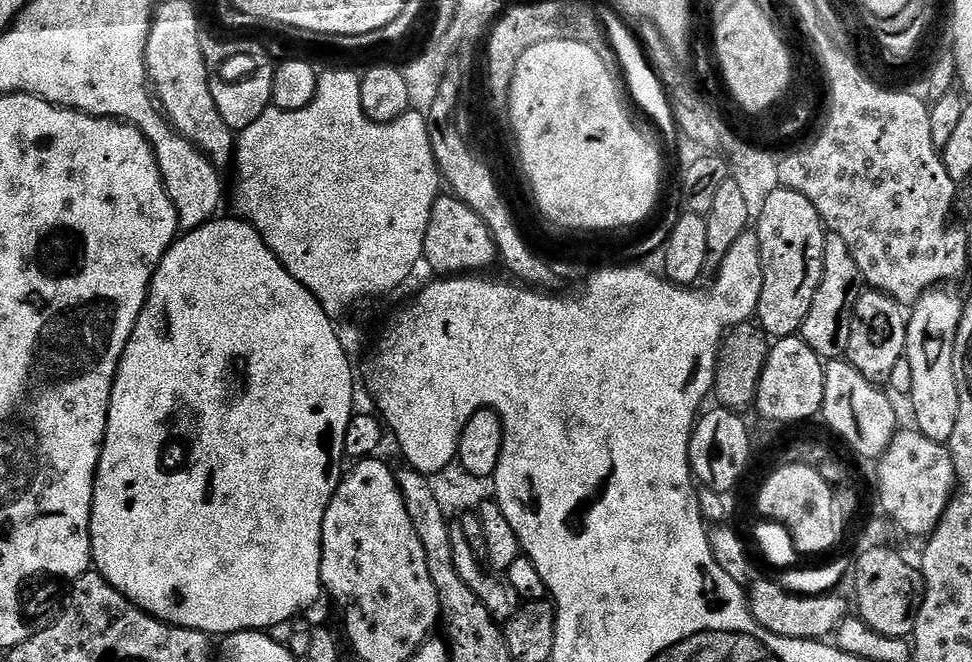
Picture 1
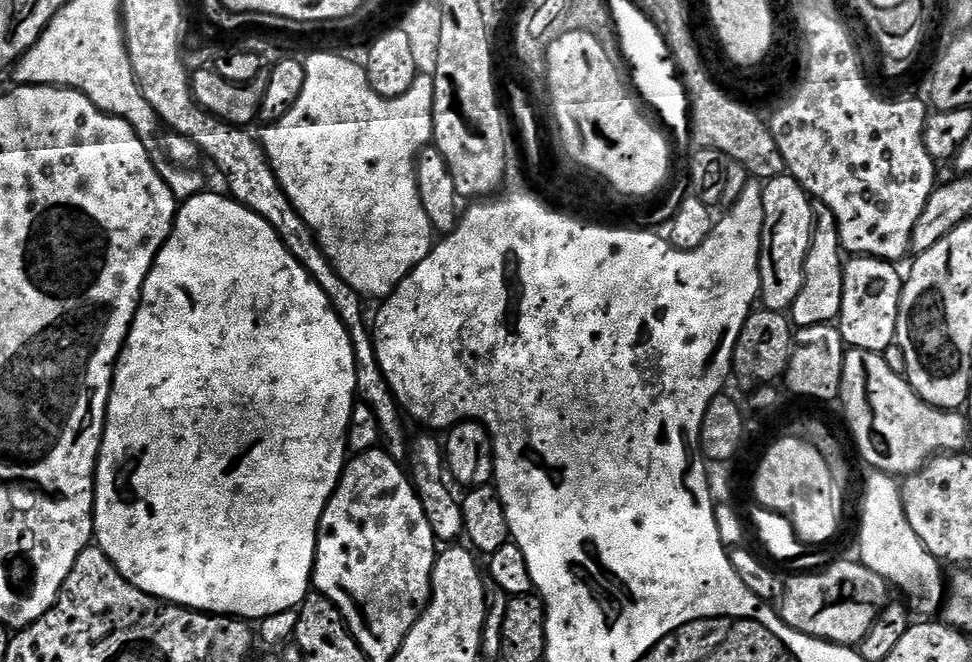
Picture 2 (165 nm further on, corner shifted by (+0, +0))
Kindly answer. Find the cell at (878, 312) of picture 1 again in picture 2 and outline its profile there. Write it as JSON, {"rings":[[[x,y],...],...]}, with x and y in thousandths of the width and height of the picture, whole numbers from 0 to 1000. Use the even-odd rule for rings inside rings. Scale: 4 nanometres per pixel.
{"rings":[[[873,385],[869,391],[862,494],[872,526],[908,535],[914,523],[922,518],[924,462],[931,424],[928,411],[922,405],[925,403],[919,394],[904,393],[898,387]]]}

